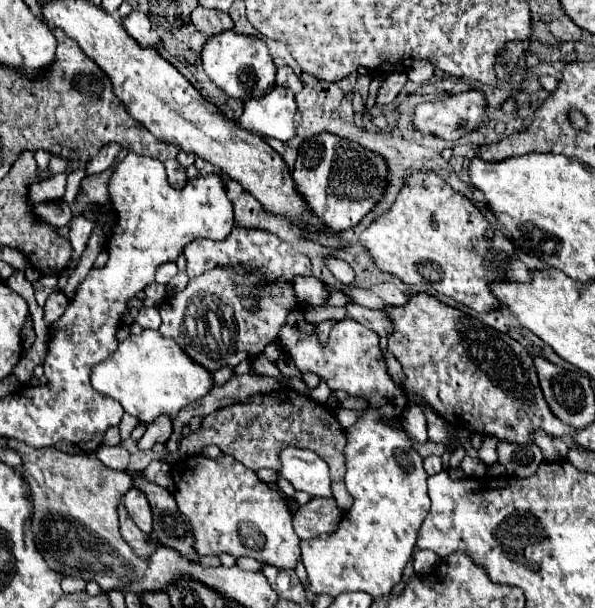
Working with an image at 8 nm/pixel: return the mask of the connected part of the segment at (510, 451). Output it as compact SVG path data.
M501 441L497 447L497 453L499 453L499 463L507 469L507 473L517 477L535 475L539 465L545 461L541 449L533 443L517 445L517 443Z

